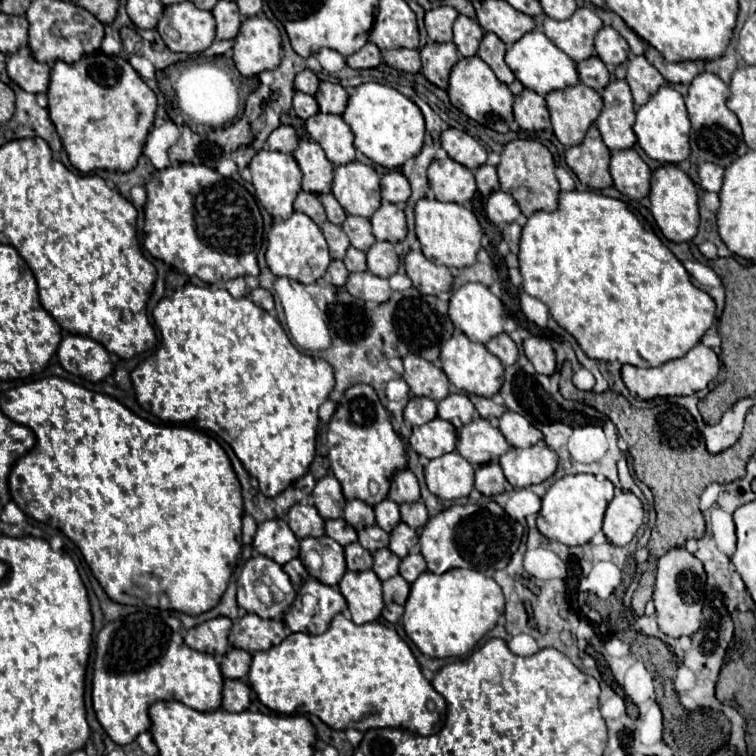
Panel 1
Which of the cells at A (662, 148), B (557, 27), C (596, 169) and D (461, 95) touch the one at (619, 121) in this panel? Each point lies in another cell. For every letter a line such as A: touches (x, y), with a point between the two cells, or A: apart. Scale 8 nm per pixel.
A: touches (633, 125)
B: apart
C: touches (602, 138)
D: apart

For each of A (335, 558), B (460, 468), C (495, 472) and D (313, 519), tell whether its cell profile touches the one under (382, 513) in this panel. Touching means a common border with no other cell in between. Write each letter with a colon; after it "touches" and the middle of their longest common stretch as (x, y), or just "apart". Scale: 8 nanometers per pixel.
A: apart
B: apart
C: apart
D: apart

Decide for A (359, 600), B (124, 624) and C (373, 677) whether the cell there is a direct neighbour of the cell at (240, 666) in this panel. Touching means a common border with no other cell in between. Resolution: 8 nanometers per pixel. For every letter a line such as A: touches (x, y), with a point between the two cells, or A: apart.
A: apart
B: touches (220, 670)
C: touches (249, 665)

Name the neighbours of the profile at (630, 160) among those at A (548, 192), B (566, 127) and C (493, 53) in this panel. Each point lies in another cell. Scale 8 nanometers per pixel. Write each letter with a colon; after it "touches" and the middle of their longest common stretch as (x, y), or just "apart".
A: apart
B: apart
C: apart

